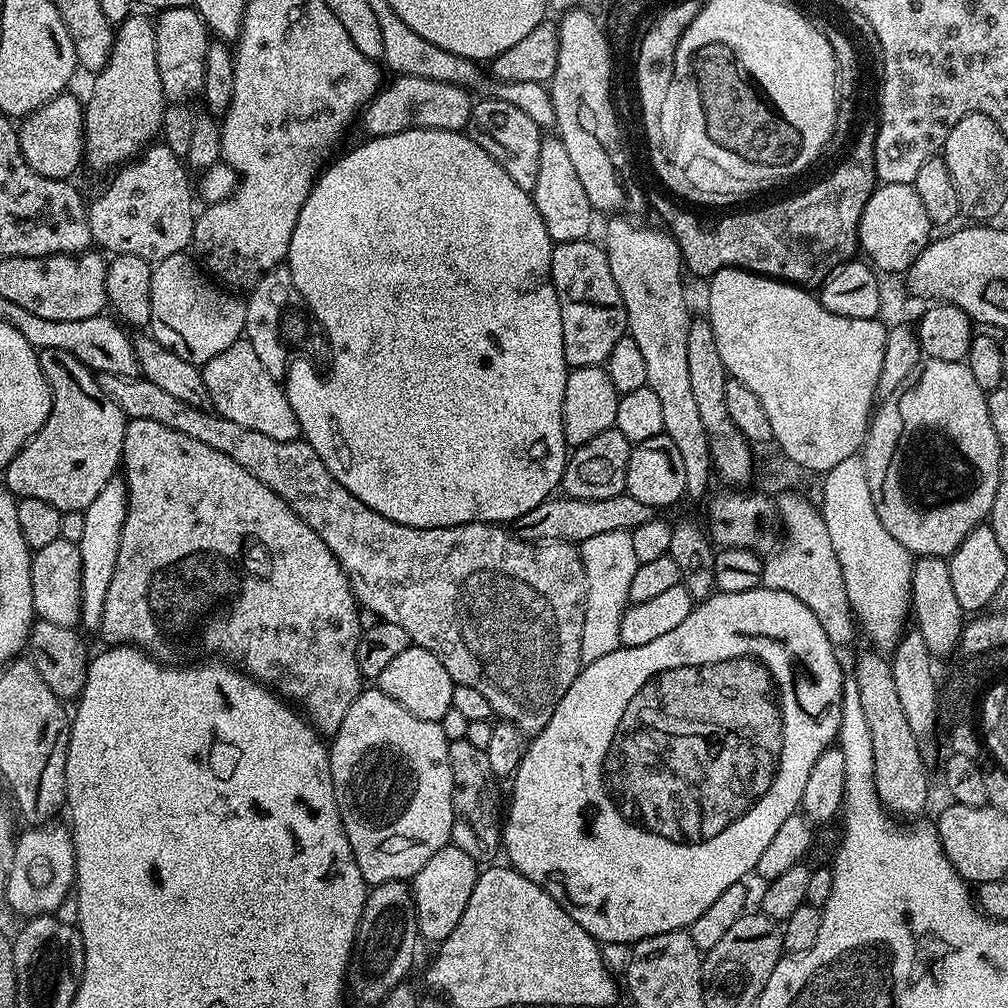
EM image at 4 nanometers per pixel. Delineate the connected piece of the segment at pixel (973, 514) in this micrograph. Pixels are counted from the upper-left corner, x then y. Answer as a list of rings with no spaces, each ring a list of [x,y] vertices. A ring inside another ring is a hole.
[[[925,359],[920,367],[910,374],[910,378],[906,378],[906,382],[902,382],[902,386],[894,390],[894,394],[883,397],[882,403],[875,409],[868,426],[868,438],[864,441],[862,449],[866,478],[870,482],[870,498],[874,498],[874,510],[878,510],[878,518],[882,518],[882,526],[886,526],[886,530],[890,530],[890,534],[894,534],[894,538],[898,538],[898,542],[902,542],[902,546],[906,546],[906,550],[911,552],[913,557],[951,557],[952,553],[958,550],[961,542],[991,517],[994,494],[998,490],[1002,449],[998,442],[998,434],[994,434],[994,426],[990,426],[990,414],[986,410],[987,401],[986,393],[982,390],[982,386],[978,386],[978,382],[974,382],[974,374],[970,374],[967,363],[959,360]]]

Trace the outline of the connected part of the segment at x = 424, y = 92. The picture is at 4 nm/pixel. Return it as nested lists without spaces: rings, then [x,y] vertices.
[[[409,76],[391,77],[392,81],[385,83],[372,99],[371,104],[365,107],[362,113],[364,128],[369,137],[389,136],[406,130],[446,130],[447,132],[459,132],[467,129],[468,120],[472,116],[473,97],[465,89],[456,84],[443,84],[442,82],[430,82],[430,78],[410,78]]]

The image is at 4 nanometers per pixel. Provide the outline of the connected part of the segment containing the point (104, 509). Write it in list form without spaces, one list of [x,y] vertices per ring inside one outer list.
[[[112,479],[98,498],[90,502],[84,511],[82,540],[79,543],[82,554],[82,604],[80,624],[83,627],[99,629],[102,622],[102,606],[106,604],[106,594],[110,591],[110,578],[114,578],[114,566],[118,562],[118,546],[122,542],[122,526],[128,513],[128,485],[119,479]]]

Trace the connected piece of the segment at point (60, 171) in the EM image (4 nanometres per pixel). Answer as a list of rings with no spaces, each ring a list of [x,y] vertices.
[[[61,94],[19,121],[20,149],[26,162],[38,174],[68,180],[84,160],[84,104]]]

